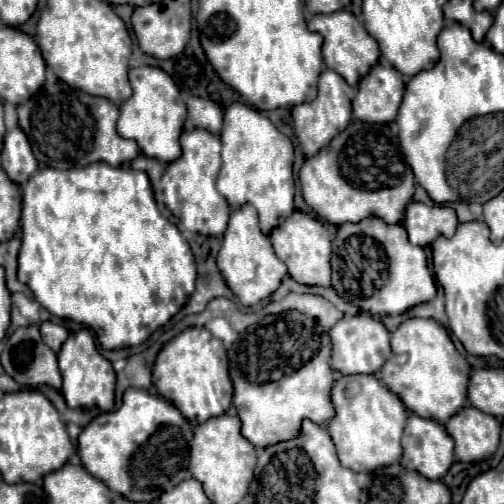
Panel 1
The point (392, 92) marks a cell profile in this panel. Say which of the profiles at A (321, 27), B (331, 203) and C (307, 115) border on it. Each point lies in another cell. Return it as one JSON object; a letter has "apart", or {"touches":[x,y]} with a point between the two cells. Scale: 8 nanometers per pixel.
{"A":{"touches":[366,74]},"B":{"touches":[370,122]},"C":{"touches":[351,103]}}

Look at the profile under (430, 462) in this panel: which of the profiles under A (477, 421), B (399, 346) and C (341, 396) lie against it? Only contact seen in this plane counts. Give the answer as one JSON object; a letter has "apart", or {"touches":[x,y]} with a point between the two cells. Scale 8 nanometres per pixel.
{"A":{"touches":[452,440]},"B":{"touches":[426,418]},"C":{"touches":[401,437]}}

